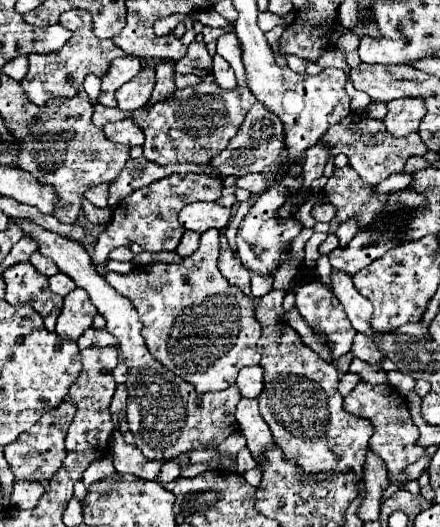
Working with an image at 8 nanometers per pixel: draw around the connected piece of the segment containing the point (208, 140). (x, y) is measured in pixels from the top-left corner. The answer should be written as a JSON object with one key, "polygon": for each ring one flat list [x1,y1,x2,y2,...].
{"polygon":[[208,73,202,77,202,81,196,87,190,89,180,89,174,93,172,99,156,103,148,109,138,109,134,113,124,113,120,109,106,109,104,105,96,103,94,105,94,115,92,115,92,123,96,123,96,127,104,127,108,121,118,121,124,115,134,115,134,121,138,123,138,127,144,131,146,141,144,141,144,157,148,161,154,161,158,165,170,165,170,163,208,163,218,151,226,149,228,141,236,135,238,127,244,121,244,115,250,111,250,107,256,103,254,93,250,93,250,89,244,87,236,87,236,89,222,89,214,83,214,77]]}

